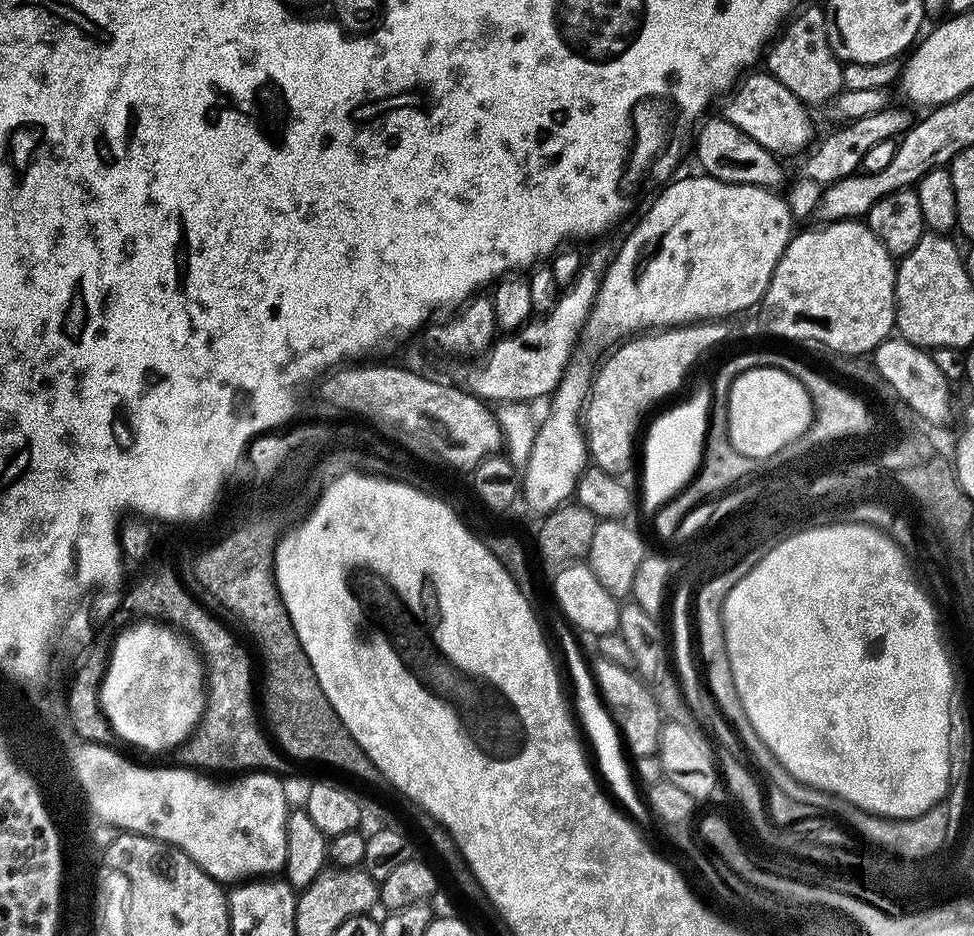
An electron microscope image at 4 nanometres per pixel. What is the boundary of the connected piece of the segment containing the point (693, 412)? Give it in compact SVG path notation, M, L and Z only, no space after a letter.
M705 398L701 404L696 400L690 401L689 404L680 404L653 422L652 429L648 432L648 441L645 444L643 441L642 444L642 456L644 452L644 508L646 511L659 514L696 477L701 464L704 463L704 446L708 443L711 414L711 399Z

